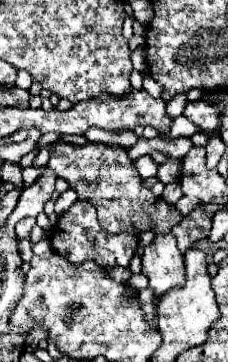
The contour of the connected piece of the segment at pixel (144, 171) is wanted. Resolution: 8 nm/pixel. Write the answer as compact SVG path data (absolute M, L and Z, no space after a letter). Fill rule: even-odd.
M141 156L139 160L135 160L135 168L143 180L157 176L157 164L153 162L151 156Z

